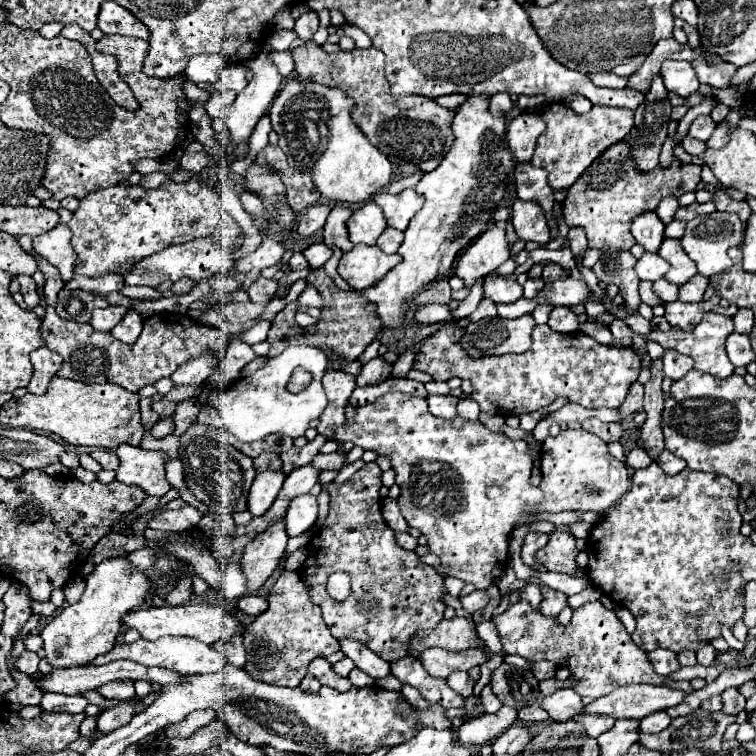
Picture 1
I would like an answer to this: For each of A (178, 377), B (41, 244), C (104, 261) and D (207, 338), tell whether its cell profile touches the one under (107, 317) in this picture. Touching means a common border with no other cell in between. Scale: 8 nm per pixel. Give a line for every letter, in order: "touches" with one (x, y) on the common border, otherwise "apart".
A: apart
B: apart
C: apart
D: touches (96, 329)

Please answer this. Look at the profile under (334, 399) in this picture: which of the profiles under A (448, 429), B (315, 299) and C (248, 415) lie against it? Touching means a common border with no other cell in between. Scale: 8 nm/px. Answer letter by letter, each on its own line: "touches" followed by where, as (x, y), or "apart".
A: touches (335, 426)
B: apart
C: touches (324, 390)

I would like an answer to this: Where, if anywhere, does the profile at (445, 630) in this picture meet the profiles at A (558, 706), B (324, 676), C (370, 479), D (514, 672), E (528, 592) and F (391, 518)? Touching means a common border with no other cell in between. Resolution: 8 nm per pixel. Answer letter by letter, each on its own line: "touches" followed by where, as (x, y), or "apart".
A: apart
B: apart
C: touches (420, 630)
D: apart
E: apart
F: apart

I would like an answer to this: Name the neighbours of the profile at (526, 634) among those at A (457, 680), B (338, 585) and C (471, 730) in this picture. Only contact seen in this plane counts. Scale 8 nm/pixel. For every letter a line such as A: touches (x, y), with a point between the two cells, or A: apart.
A: apart
B: apart
C: apart

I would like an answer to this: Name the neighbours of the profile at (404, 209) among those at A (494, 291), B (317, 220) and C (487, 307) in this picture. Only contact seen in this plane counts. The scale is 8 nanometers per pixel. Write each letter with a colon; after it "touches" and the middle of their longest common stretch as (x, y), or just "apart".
A: apart
B: apart
C: apart

